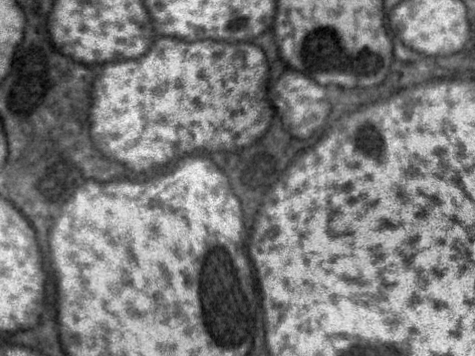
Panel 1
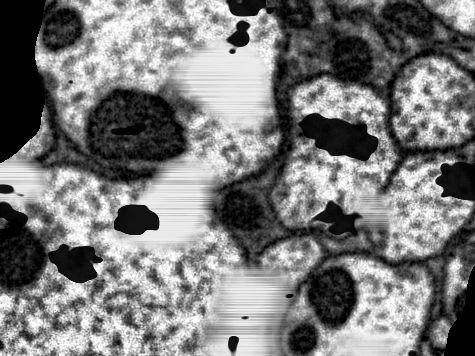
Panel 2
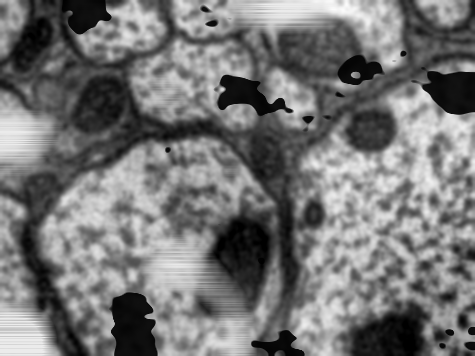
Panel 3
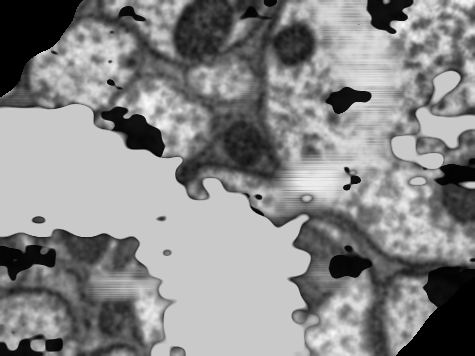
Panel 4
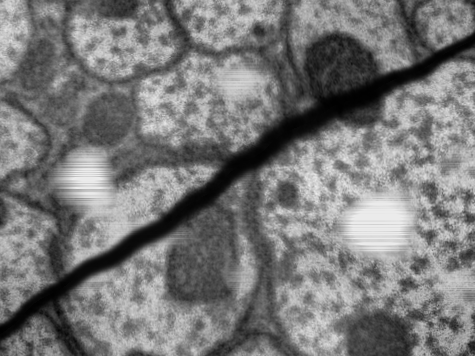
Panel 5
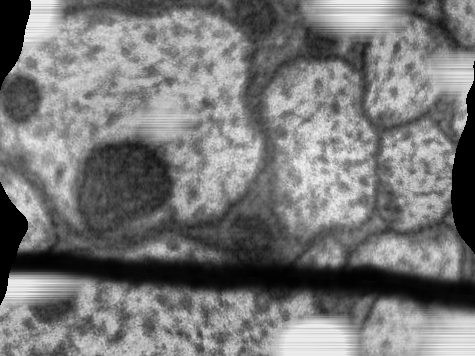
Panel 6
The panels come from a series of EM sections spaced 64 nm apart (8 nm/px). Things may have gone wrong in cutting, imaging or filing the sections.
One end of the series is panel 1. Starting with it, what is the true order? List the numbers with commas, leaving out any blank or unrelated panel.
1, 6, 2, 4, 5, 3

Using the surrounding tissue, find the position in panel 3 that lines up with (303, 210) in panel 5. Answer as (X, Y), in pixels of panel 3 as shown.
(325, 230)

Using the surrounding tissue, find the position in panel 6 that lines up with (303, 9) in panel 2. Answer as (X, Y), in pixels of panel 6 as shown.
(264, 7)

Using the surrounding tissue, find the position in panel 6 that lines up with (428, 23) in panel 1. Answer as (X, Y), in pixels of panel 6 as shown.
(389, 324)

